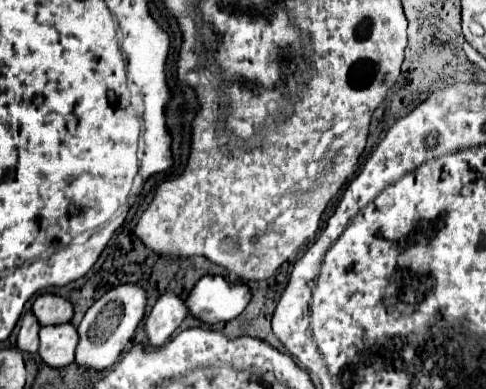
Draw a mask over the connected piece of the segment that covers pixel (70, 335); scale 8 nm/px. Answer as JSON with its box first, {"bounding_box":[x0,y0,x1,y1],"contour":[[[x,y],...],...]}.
{"bounding_box":[38,323,78,369],"contour":[[[70,323],[50,325],[50,327],[40,329],[38,355],[52,369],[60,369],[60,367],[70,365],[74,361],[76,345],[78,345],[78,333]]]}

